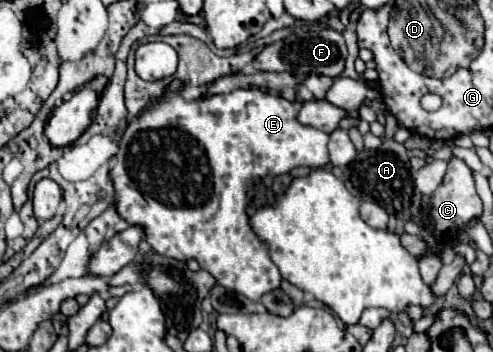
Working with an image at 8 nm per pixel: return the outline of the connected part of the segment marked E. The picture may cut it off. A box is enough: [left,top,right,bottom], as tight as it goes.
[110,81,328,301]

